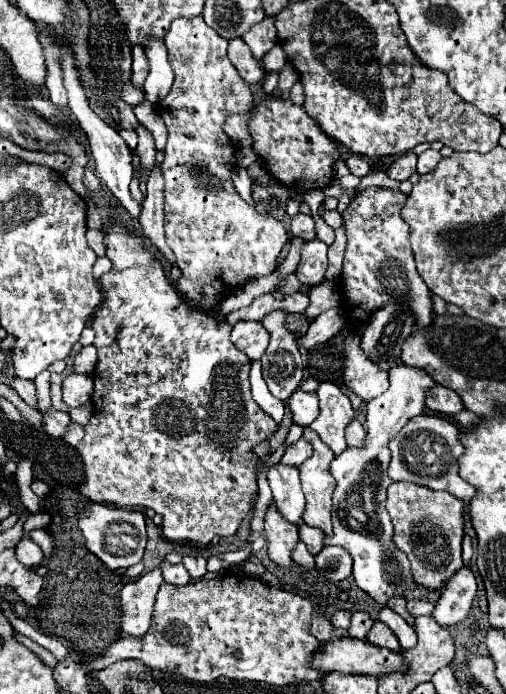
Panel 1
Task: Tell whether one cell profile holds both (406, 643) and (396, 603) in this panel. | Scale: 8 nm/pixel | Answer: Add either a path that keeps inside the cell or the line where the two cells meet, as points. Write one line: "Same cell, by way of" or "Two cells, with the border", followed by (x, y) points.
Two cells, with the border (386, 609), (401, 615), (404, 621), (414, 629)

